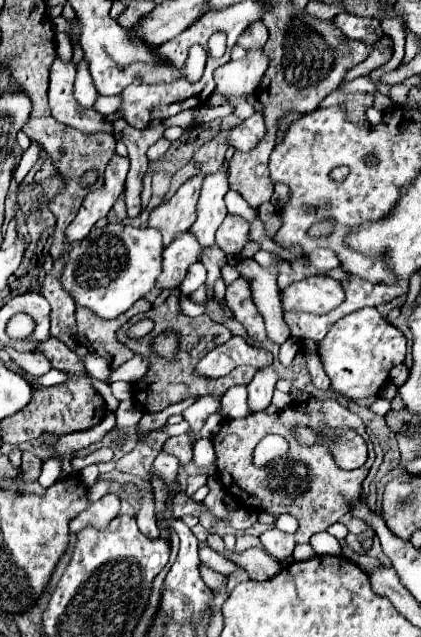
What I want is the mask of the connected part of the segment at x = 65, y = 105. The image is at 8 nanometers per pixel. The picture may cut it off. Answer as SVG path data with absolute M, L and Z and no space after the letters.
M58 57L52 63L50 71L50 111L52 117L64 125L70 125L82 133L110 133L114 135L114 123L106 121L104 115L94 109L84 109L74 99L74 63L64 63Z

